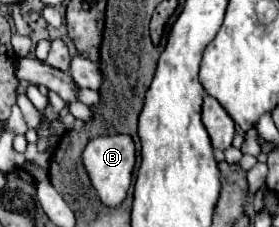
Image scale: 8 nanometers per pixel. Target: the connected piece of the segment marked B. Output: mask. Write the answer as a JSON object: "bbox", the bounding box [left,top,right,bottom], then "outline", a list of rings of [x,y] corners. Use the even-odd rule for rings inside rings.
{"bbox":[83,134,135,207],"outline":[[[123,134],[91,139],[89,145],[83,151],[83,163],[85,163],[85,169],[87,169],[89,177],[91,177],[93,187],[97,189],[101,201],[105,205],[109,205],[109,207],[115,207],[115,205],[119,205],[125,199],[127,189],[129,189],[131,179],[133,179],[135,143],[133,143],[133,139],[129,135]]]}

